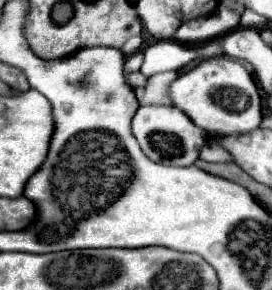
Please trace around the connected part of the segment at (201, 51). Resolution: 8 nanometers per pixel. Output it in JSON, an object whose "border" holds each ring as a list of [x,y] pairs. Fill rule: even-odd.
{"border":[[[225,35],[220,36],[205,45],[198,47],[181,46],[177,42],[157,42],[145,50],[145,60],[141,66],[141,74],[145,78],[169,72],[169,70],[181,70],[193,60],[211,58],[222,53],[221,41]]]}

